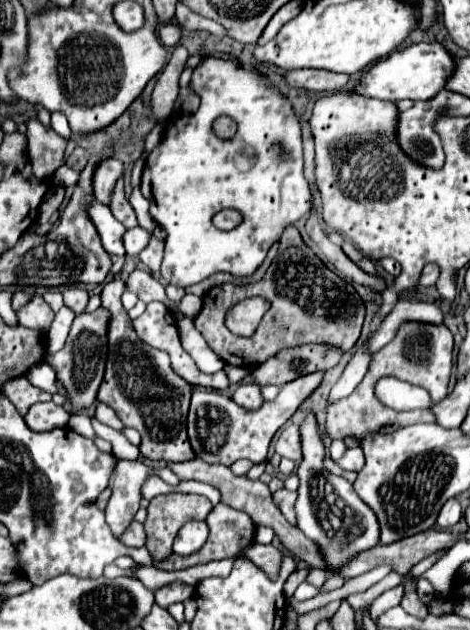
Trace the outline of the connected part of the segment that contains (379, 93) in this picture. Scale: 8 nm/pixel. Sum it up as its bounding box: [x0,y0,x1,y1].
[354,41,454,103]

